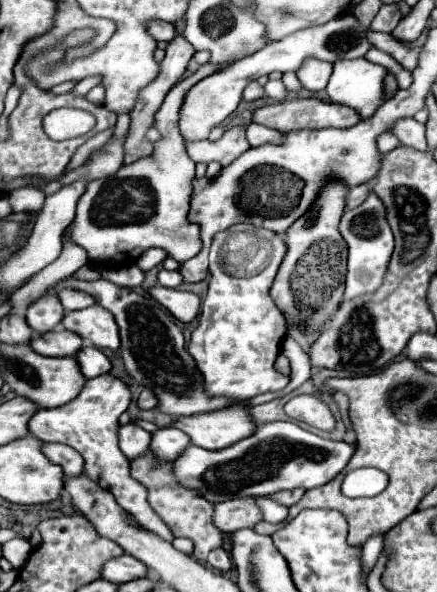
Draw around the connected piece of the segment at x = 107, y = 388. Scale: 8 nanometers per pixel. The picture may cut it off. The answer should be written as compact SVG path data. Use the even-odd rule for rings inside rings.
M105 373L95 379L87 379L83 391L79 391L79 395L71 399L71 403L65 403L63 407L55 407L55 409L35 411L31 423L27 423L27 429L33 437L41 441L65 443L77 449L85 459L85 473L91 479L95 479L103 489L113 493L115 501L123 507L123 511L127 511L139 523L139 527L159 535L161 539L171 541L173 535L169 527L159 519L159 515L155 515L155 511L147 503L147 489L141 487L141 483L131 477L129 461L123 459L123 453L117 443L117 429L119 429L117 419L129 407L129 401L131 401L131 393L127 385L115 379L113 375Z

